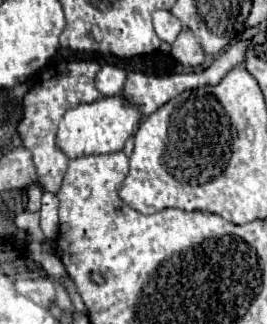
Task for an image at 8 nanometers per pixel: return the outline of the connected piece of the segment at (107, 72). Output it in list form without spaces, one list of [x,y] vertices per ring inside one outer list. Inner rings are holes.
[[[103,65],[95,77],[95,87],[103,97],[113,97],[123,93],[123,83],[125,83],[127,73],[115,65]]]

